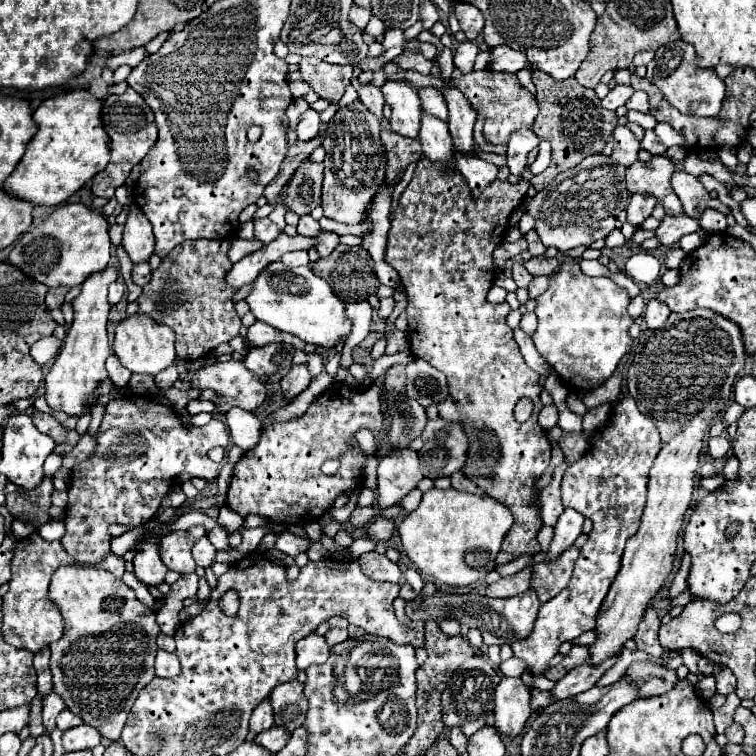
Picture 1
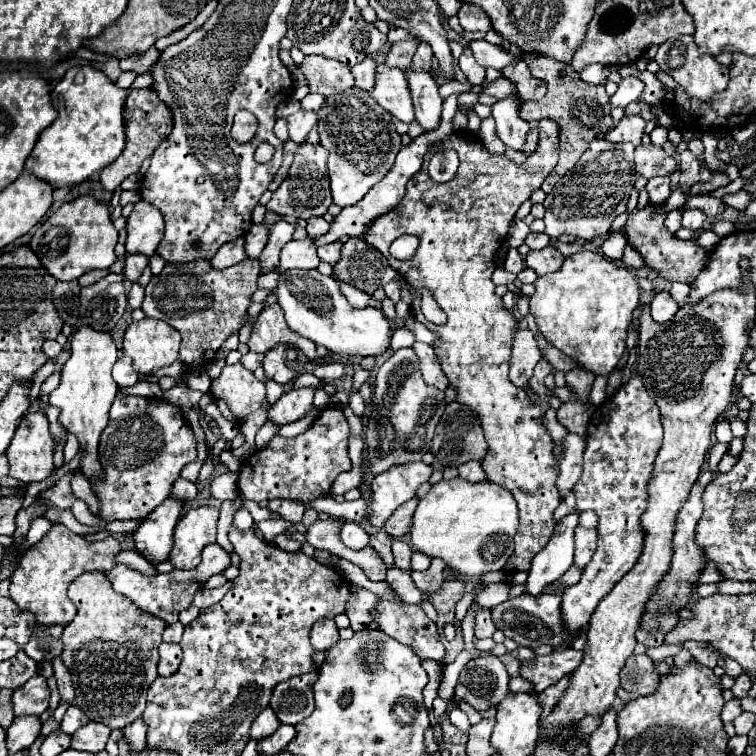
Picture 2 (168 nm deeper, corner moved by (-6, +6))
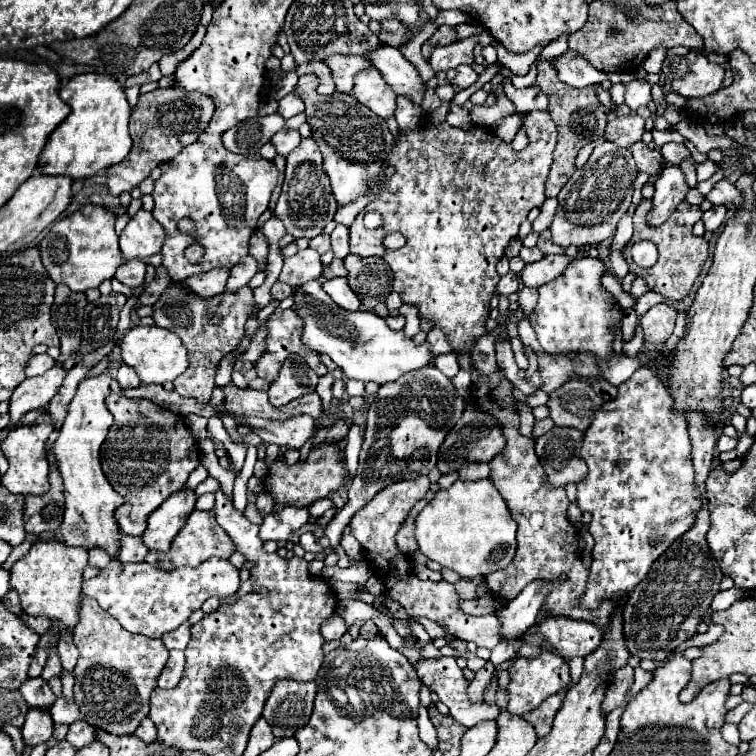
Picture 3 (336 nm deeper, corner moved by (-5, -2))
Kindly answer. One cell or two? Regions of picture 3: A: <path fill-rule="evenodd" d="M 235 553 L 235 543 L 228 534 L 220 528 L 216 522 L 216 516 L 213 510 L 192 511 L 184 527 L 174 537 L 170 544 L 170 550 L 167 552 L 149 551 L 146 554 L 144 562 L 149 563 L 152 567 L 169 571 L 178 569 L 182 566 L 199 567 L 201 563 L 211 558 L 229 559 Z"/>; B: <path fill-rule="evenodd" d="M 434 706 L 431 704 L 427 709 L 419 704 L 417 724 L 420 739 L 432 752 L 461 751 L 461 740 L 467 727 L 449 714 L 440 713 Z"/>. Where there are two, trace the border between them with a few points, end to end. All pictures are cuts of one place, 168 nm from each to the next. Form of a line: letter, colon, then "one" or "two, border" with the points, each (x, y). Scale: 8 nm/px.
A: one
B: two, border (427, 709), (428, 719), (433, 724), (436, 732), (437, 748), (439, 750)

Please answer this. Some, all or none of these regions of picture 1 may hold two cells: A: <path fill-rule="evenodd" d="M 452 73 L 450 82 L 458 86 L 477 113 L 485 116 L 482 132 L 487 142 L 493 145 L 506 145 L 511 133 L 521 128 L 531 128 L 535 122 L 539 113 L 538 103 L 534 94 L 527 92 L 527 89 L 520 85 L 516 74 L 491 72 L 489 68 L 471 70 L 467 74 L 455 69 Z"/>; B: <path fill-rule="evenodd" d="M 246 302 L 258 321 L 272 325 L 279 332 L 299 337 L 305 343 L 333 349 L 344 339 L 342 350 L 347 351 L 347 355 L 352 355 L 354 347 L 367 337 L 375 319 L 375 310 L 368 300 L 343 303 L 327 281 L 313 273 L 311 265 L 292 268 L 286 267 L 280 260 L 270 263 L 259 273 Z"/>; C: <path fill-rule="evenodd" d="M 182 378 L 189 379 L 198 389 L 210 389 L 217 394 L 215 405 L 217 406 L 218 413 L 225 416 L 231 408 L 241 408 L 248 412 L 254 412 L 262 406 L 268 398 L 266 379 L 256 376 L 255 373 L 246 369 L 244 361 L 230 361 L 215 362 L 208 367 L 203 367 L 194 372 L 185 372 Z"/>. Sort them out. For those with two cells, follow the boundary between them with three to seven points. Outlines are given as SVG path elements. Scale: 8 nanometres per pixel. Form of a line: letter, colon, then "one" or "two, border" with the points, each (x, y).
A: one
B: two, border (346, 304), (345, 314), (351, 322), (350, 332), (346, 340)
C: one

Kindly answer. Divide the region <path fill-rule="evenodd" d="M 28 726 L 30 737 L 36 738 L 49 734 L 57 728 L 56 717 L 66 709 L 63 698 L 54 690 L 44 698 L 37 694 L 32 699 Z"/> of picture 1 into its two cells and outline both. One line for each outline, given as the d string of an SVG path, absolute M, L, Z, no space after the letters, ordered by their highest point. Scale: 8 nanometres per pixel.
M54 690L43 698L42 704L43 725L45 726L46 734L49 734L57 728L56 717L66 709L66 706L63 698L55 693Z
M37 694L32 699L30 717L28 726L30 729L30 737L36 738L40 735L46 734L45 726L43 725L42 712L43 712L43 696Z

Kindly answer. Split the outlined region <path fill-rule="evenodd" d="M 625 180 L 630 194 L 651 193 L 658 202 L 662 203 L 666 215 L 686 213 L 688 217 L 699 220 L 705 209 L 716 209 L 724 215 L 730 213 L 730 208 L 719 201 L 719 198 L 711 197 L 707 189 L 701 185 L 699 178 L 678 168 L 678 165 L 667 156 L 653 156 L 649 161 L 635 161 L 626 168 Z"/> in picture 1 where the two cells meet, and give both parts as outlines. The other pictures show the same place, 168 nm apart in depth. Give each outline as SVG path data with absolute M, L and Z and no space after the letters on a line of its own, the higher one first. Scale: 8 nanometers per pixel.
M653 156L649 161L635 161L626 168L626 186L630 194L651 193L662 203L666 215L681 215L683 206L672 189L671 178L678 169L667 156Z
M681 168L676 170L671 178L671 185L676 196L680 199L683 212L696 220L699 220L705 209L716 209L724 215L730 213L730 208L719 201L719 198L711 197L707 189L701 184L699 178L689 175Z

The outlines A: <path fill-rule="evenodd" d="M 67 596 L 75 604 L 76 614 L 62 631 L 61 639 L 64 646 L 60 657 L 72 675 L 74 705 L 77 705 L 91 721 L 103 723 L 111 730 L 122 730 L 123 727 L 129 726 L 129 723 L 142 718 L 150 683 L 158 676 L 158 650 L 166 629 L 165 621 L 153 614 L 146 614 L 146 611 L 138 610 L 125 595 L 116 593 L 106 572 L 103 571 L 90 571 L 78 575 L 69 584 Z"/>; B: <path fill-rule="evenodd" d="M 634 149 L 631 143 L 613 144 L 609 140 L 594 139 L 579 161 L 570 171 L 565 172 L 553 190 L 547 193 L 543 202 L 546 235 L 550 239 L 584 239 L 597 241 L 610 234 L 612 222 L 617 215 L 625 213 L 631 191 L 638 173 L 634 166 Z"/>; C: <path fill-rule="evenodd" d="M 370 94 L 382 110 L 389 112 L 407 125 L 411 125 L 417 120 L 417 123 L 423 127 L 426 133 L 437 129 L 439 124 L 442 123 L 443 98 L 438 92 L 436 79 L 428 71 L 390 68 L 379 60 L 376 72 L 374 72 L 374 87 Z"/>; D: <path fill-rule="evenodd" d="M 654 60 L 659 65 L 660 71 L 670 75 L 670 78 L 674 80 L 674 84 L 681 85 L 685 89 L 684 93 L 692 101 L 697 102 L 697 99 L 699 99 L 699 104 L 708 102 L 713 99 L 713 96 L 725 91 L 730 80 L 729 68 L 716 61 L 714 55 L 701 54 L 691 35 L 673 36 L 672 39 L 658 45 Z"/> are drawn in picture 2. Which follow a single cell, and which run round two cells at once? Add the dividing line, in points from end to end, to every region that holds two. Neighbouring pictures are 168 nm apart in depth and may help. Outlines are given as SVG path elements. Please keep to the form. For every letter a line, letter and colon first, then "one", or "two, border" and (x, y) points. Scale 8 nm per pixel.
A: one
B: one
C: two, border (404, 70), (410, 95), (416, 119)
D: one

